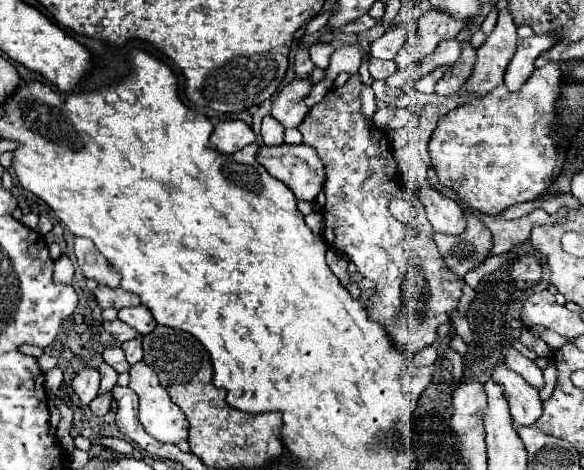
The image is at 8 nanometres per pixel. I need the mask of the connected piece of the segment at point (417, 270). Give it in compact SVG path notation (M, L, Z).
M355 73L347 79L347 83L343 87L331 89L327 93L327 97L317 103L315 107L309 109L307 117L303 119L303 123L299 125L299 131L303 133L303 143L311 145L317 149L325 171L327 171L327 179L325 179L325 195L327 195L327 203L325 203L325 229L323 229L323 237L327 241L329 247L333 247L335 251L343 253L347 259L351 259L357 267L357 271L375 281L375 293L369 299L367 305L367 315L381 323L391 339L391 343L399 349L405 351L409 355L415 355L417 351L421 351L423 347L433 345L435 341L435 329L441 323L449 323L449 313L457 309L459 297L463 295L463 285L465 281L459 279L451 269L447 269L435 241L429 239L413 239L409 235L409 227L401 221L397 221L391 213L389 213L389 201L397 199L397 197L411 197L403 191L403 187L395 181L397 179L397 163L393 157L393 151L389 147L389 139L385 133L381 133L381 129L367 119L361 113L361 75Z

